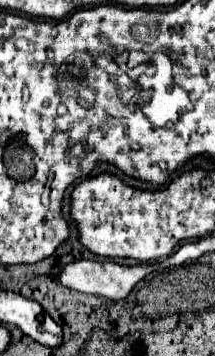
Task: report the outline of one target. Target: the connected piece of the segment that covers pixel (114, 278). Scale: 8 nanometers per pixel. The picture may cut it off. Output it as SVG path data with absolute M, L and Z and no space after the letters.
M82 259L68 263L60 273L60 283L80 293L102 295L106 299L126 299L134 285L148 273L148 265L120 265L114 261Z

